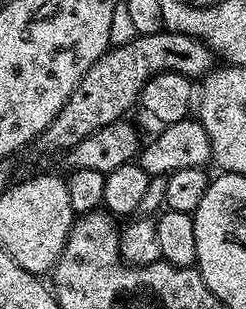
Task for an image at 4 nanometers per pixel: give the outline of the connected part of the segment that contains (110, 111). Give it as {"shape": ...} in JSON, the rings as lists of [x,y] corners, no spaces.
{"shape":[[[164,31],[145,35],[135,36],[132,41],[124,45],[117,45],[107,50],[89,71],[77,83],[73,95],[57,111],[53,123],[41,131],[41,135],[35,138],[34,148],[39,148],[43,153],[66,154],[68,149],[73,148],[85,135],[93,135],[93,131],[101,131],[114,121],[124,120],[131,108],[136,108],[141,91],[153,75],[162,73],[176,73],[185,75],[192,79],[202,79],[216,68],[217,58],[211,49],[193,35],[184,33],[172,33]]]}

